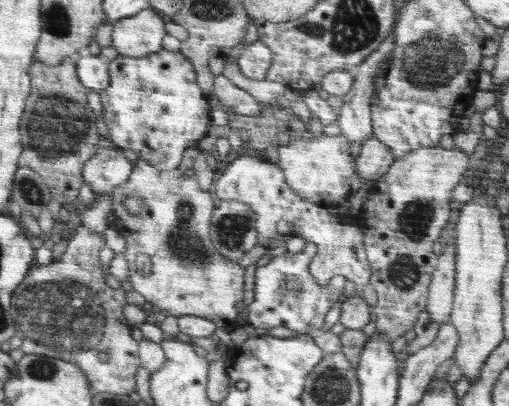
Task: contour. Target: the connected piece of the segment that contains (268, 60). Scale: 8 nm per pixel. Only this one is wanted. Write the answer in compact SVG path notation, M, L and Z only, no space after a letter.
M261 40L245 46L240 52L237 69L250 80L265 80L272 64L271 50Z

